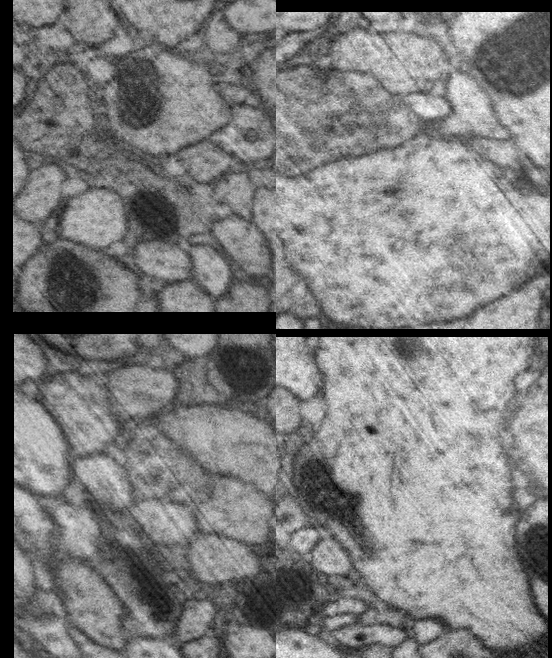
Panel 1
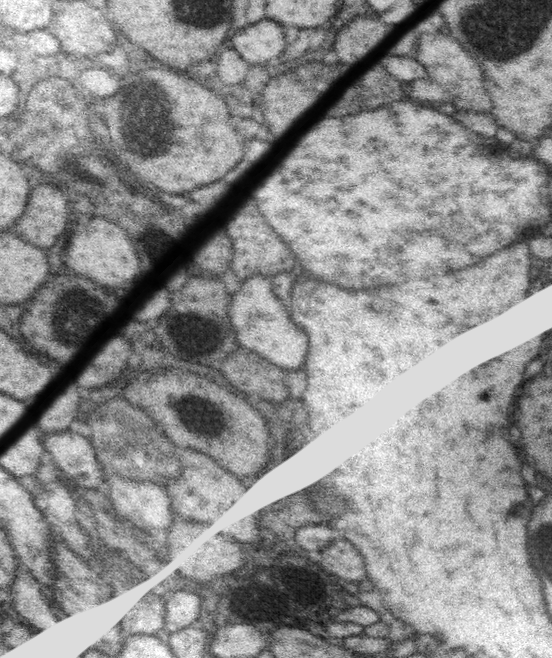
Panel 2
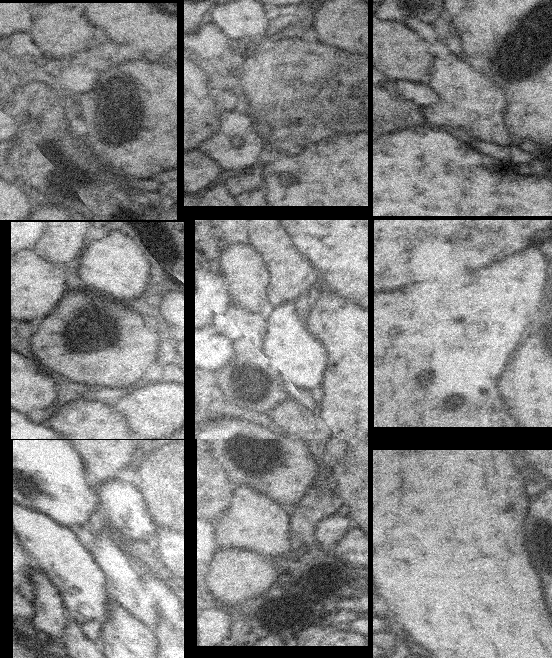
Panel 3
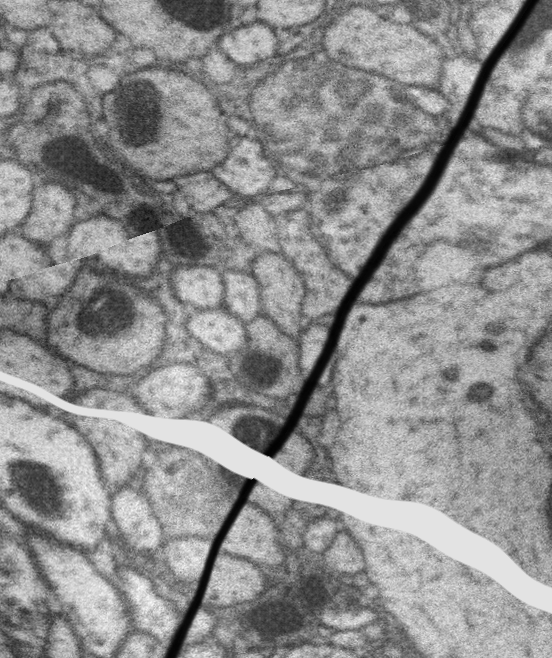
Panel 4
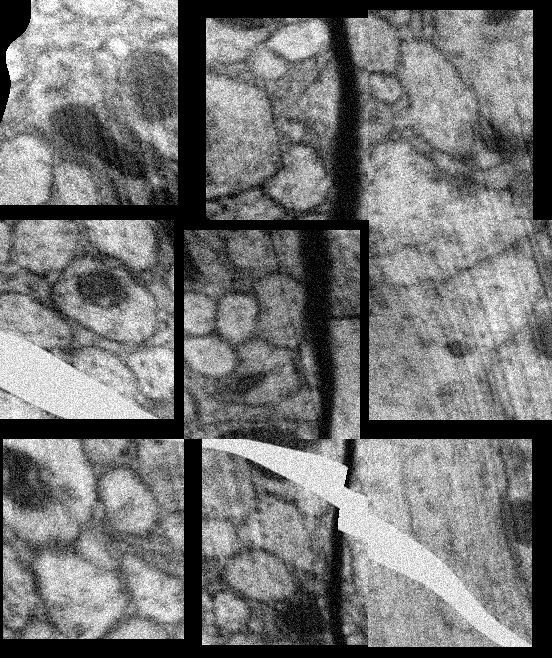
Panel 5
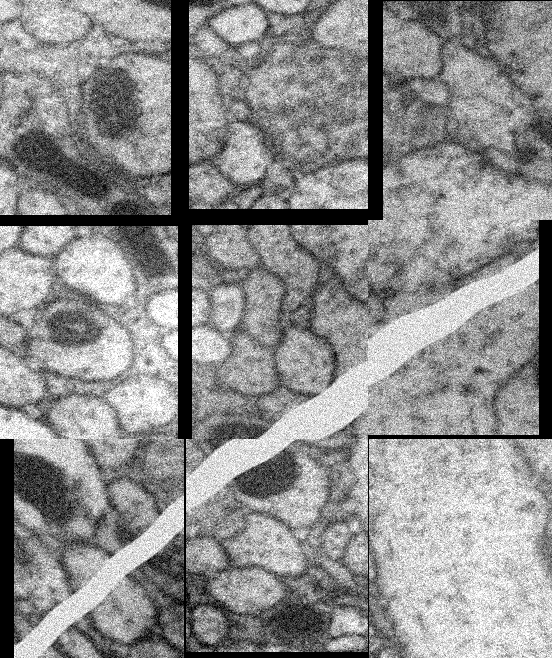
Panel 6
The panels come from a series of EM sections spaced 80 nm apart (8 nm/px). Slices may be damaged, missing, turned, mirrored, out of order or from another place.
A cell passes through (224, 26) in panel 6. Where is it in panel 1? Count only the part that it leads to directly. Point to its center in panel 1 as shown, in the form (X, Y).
(256, 13)

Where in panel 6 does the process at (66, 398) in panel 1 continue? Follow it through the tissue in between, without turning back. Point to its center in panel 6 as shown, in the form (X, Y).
(90, 427)

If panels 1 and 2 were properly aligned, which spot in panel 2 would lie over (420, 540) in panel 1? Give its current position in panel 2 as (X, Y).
(429, 544)

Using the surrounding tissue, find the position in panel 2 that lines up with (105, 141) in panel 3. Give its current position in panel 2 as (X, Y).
(133, 153)

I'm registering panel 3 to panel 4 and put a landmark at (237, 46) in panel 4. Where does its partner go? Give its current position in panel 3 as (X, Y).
(227, 22)

